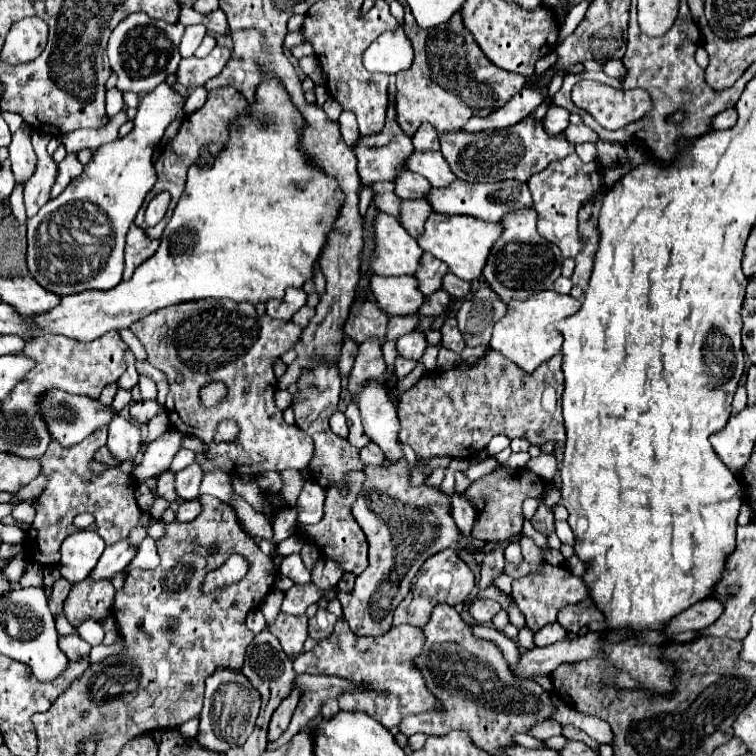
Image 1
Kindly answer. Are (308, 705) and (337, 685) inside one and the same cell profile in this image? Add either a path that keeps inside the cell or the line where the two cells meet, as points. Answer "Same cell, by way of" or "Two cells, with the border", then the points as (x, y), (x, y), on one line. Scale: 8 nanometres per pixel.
Same cell, by way of (324, 693)

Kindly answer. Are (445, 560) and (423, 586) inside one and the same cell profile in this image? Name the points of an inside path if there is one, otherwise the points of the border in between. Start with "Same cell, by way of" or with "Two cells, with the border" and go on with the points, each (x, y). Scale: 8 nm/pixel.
Same cell, by way of (431, 572)

